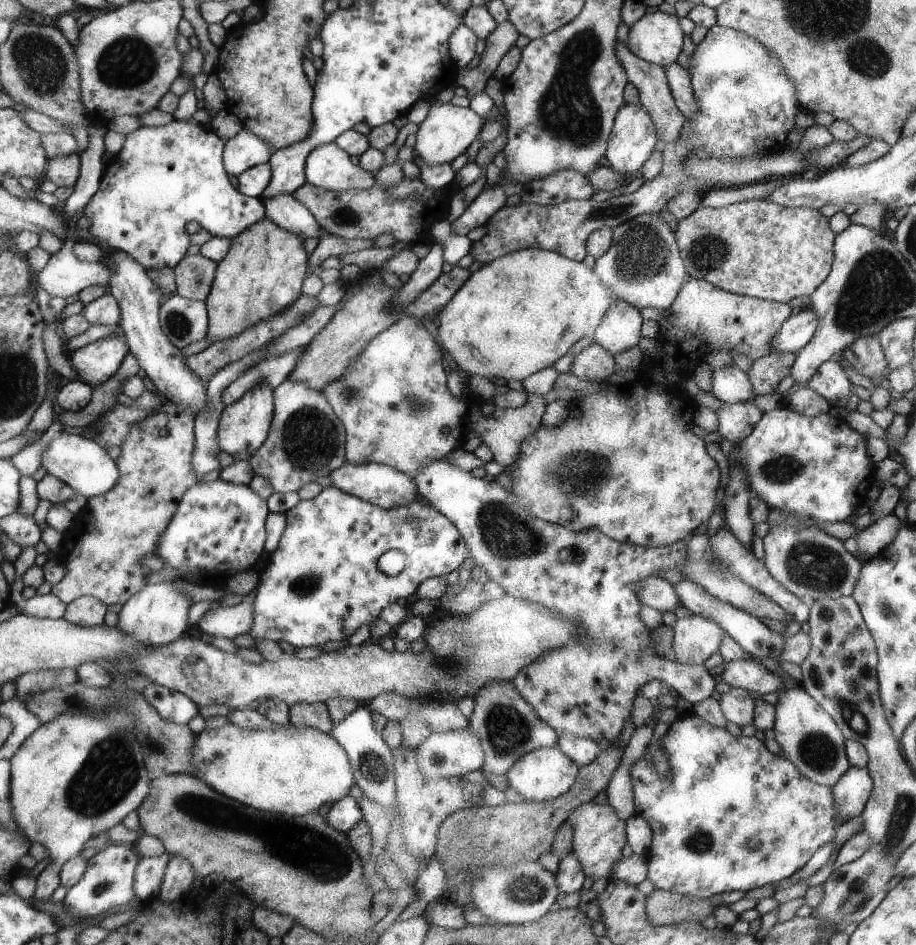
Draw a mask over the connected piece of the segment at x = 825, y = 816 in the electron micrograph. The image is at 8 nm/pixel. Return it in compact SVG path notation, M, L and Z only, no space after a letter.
M685 714L669 724L669 728L658 741L658 747L667 755L670 772L661 777L652 767L652 761L643 754L630 766L630 779L632 784L633 812L641 815L647 821L651 829L651 840L645 852L646 878L654 885L655 889L661 889L670 893L677 893L682 897L697 897L707 899L714 894L741 890L748 892L753 888L759 888L763 884L771 884L783 880L797 872L805 862L813 856L813 853L827 840L833 840L837 832L841 832L841 819L837 816L837 809L832 804L832 787L815 784L807 780L796 765L785 756L772 754L755 736L732 736L724 728L714 727L695 714Z

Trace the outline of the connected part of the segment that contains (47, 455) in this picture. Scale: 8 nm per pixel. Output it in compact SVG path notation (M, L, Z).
M59 429L59 434L50 442L42 454L42 468L70 484L79 494L93 498L109 492L120 479L116 460L99 443L93 442L77 432Z

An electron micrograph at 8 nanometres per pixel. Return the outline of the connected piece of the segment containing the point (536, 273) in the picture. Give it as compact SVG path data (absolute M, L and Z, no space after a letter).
M541 248L517 249L516 251L511 251L508 255L501 255L493 259L469 275L460 290L449 299L443 310L436 316L435 324L437 326L438 342L441 343L441 348L453 358L454 364L457 364L454 366L459 366L459 370L463 370L467 374L479 374L479 376L484 376L489 380L503 378L506 381L519 380L521 382L534 372L545 367L551 367L551 364L560 359L569 350L571 344L577 342L579 338L583 336L591 337L597 326L599 326L603 314L616 302L617 298L600 284L595 273L581 261L571 262L568 258L561 256L560 253L546 251Z

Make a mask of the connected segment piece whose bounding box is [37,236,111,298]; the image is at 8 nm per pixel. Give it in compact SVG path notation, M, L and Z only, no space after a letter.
M75 236L66 240L63 244L63 250L50 256L47 265L43 270L37 274L37 282L39 286L49 292L51 296L59 296L61 298L69 298L73 294L81 295L83 289L97 284L97 286L107 286L109 292L111 292L109 286L109 280L111 280L111 272L107 268L107 262L85 262L79 260L75 254L76 245Z

